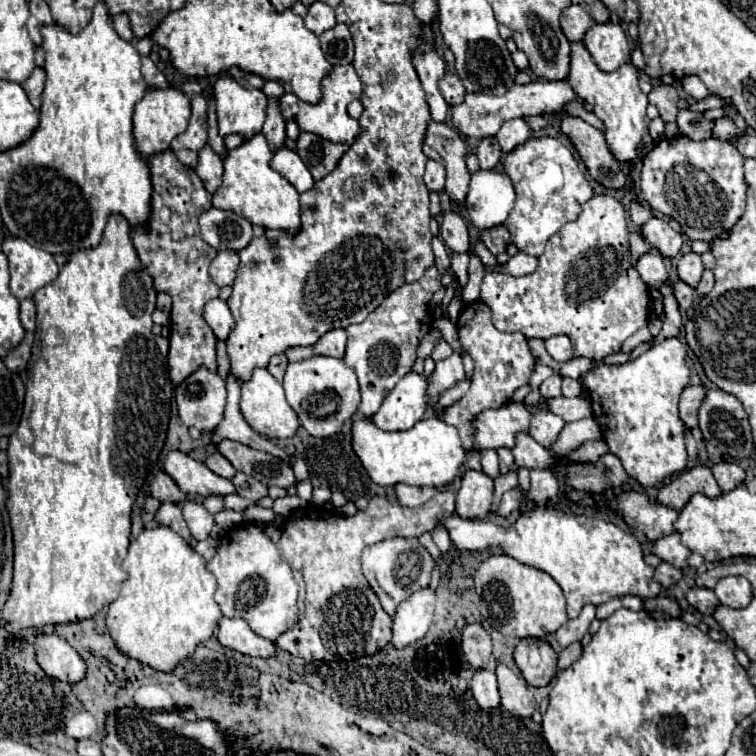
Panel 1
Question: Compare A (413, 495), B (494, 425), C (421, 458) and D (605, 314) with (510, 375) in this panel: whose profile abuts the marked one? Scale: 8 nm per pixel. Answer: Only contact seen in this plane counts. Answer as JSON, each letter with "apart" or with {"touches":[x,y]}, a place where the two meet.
{"A":"apart","B":{"touches":[480,414]},"C":{"touches":[458,433]},"D":{"touches":[495,326]}}

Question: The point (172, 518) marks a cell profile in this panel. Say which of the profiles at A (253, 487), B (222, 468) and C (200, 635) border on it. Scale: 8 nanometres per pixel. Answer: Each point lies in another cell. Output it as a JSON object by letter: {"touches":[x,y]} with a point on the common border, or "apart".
{"A":"apart","B":"apart","C":{"touches":[176,533]}}

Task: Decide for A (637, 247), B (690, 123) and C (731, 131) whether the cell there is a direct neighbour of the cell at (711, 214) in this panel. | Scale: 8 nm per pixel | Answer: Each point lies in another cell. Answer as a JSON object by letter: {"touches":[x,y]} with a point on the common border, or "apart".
{"A":"apart","B":{"touches":[695,139]},"C":{"touches":[721,140]}}

